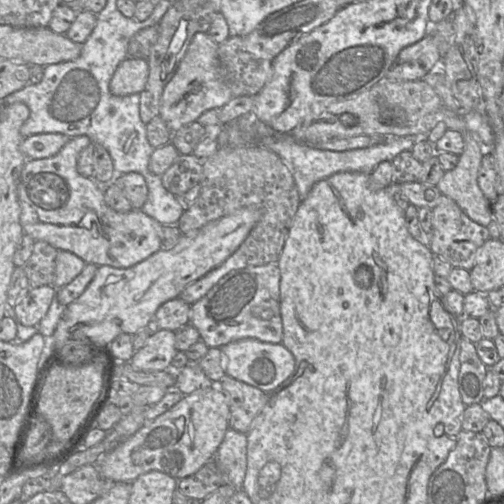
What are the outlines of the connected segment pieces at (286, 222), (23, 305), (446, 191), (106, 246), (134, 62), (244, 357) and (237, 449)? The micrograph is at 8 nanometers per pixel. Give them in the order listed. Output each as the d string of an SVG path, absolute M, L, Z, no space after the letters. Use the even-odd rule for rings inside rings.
M254 144L220 146L214 155L202 162L202 166L199 196L184 210L177 223L182 235L197 231L212 221L248 206L258 207L261 210L261 218L232 255L183 290L179 298L189 305L205 296L222 277L234 270L277 263L300 204L298 189L290 170L281 158L269 149Z
M54 285L31 288L9 311L16 322L28 327L36 326L46 315L56 292L57 289Z
M470 133L462 134L463 152L451 171L446 171L436 185L442 195L452 199L474 222L488 226L493 221L491 203L481 191L477 177L486 149Z
M86 136L73 137L54 156L27 160L18 183L18 200L21 207L20 223L24 234L35 241L45 241L57 250L69 251L86 264L130 268L161 249L163 225L140 209L120 213L110 208L104 199L104 186L77 171L77 160L82 150L92 143Z
M126 58L115 70L109 84L111 94L127 96L140 94L148 79L148 64L143 58Z
M245 338L220 347L224 356L224 370L227 376L245 382L269 393L288 379L295 367L293 354L282 344L262 342Z
M229 427L213 460L226 475L228 482L237 490L243 490L247 469L246 434Z

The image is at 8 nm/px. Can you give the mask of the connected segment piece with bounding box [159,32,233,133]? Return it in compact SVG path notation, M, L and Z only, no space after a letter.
M207 32L196 33L187 51L176 67L176 70L164 87L159 116L171 132L196 121L210 109L220 109L233 98L233 95L222 78L218 44Z

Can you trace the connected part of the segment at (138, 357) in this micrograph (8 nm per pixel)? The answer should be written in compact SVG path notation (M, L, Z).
M157 329L153 330L145 345L134 352L130 364L139 371L169 370L176 353L175 333Z

